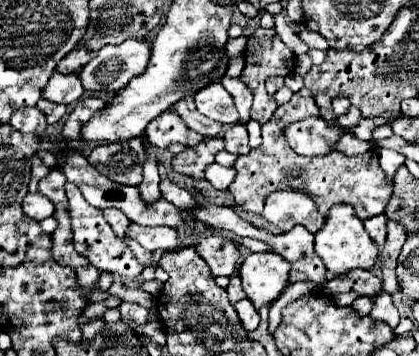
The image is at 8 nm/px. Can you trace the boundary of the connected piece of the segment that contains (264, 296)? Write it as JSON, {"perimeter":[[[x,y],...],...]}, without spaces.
{"perimeter":[[[253,252],[243,260],[239,276],[247,298],[257,310],[271,304],[283,292],[287,286],[289,268],[289,262],[275,252]]]}

